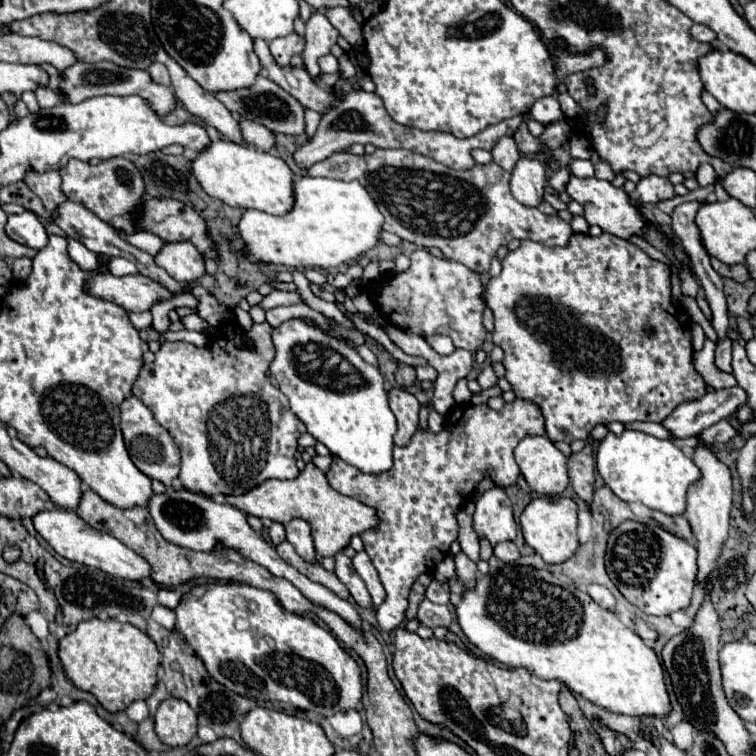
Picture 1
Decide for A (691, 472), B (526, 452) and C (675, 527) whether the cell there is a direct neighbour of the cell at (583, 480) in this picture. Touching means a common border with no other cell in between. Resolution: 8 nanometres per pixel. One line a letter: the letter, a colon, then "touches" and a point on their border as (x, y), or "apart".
A: touches (594, 464)
B: touches (567, 472)
C: apart

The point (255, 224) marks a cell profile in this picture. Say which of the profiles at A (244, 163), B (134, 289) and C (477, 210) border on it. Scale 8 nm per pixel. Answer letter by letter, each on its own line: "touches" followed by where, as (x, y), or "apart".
A: touches (276, 214)
B: apart
C: touches (361, 185)

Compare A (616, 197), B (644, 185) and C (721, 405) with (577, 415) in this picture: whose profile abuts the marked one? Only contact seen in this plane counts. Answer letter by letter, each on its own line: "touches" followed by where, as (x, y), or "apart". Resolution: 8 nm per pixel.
A: touches (615, 235)
B: apart
C: touches (682, 403)

